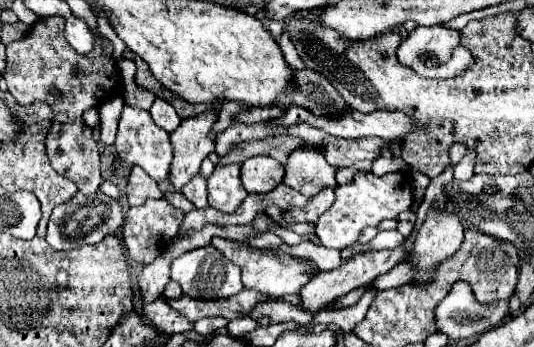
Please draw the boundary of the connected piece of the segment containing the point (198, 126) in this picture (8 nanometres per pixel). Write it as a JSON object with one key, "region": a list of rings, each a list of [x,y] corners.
{"region":[[[212,109],[182,121],[182,125],[186,125],[186,147],[174,147],[170,181],[176,189],[182,189],[198,173],[202,159],[214,151],[212,127],[216,121],[218,113]]]}

